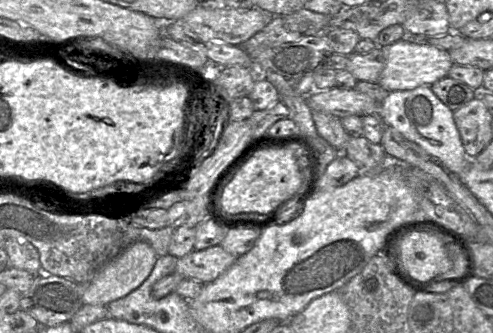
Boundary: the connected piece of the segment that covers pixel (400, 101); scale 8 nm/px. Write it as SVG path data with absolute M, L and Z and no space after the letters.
M419 86L412 90L389 92L381 104L378 104L378 116L384 125L389 125L400 132L407 140L416 143L430 157L436 159L445 169L457 175L470 167L470 160L465 153L458 129L453 119L453 111L446 106L429 86Z

